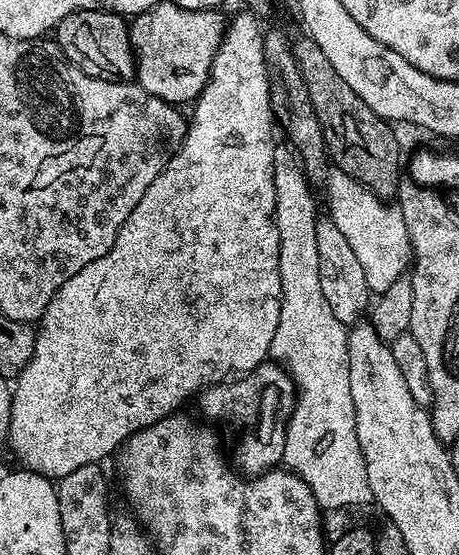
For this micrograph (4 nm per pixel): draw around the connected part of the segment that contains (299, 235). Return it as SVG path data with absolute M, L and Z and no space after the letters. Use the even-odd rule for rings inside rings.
M289 145L275 146L275 213L273 219L277 222L279 229L279 277L281 278L281 308L279 309L279 329L275 329L274 340L271 341L269 355L272 362L278 365L284 365L288 368L289 376L293 379L293 386L297 388L297 404L293 407L293 412L289 418L287 425L287 437L285 438L285 448L283 449L283 463L288 470L294 475L299 475L301 479L311 489L311 493L315 497L317 506L326 512L337 511L341 506L357 507L360 503L369 503L373 494L367 485L367 465L363 457L363 449L359 449L359 437L355 433L355 401L351 401L351 369L349 368L349 358L347 357L347 341L349 333L346 324L339 321L339 317L335 317L335 313L331 313L331 305L327 305L327 297L323 297L323 288L319 285L319 249L315 246L315 225L319 218L317 212L317 203L313 200L313 193L309 178L305 176L305 171L301 167L301 161L297 158L297 152ZM297 367L313 367L313 379L304 379L301 371Z

